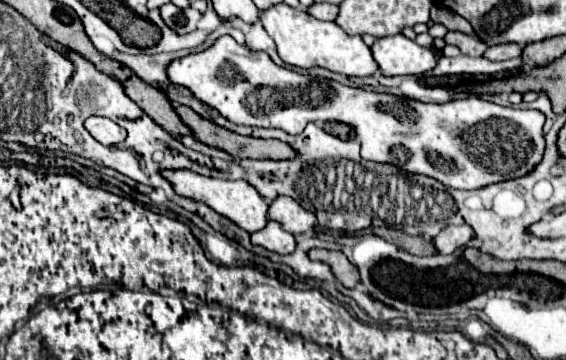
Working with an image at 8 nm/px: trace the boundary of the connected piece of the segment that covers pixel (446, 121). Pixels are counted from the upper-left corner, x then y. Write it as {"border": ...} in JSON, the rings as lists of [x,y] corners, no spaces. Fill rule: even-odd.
{"border":[[[221,36],[211,48],[171,62],[167,74],[171,82],[187,86],[201,102],[219,110],[227,120],[235,124],[281,128],[287,134],[299,134],[309,122],[327,122],[327,120],[345,122],[353,126],[357,130],[357,136],[361,138],[361,144],[365,148],[361,150],[363,160],[393,164],[403,172],[435,178],[449,188],[475,190],[485,188],[489,184],[521,178],[541,162],[545,152],[545,136],[543,136],[545,114],[539,110],[505,108],[481,100],[477,96],[451,100],[445,104],[423,104],[393,94],[379,94],[363,88],[351,88],[335,80],[315,78],[309,74],[299,74],[295,70],[277,66],[267,52],[253,52],[243,44],[237,44],[231,36]]]}

